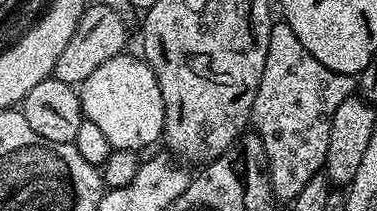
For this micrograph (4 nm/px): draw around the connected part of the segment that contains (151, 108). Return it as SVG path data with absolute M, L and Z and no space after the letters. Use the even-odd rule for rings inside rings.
M123 51L108 63L96 67L88 79L84 79L78 89L78 98L82 104L82 116L87 121L96 123L100 127L100 132L108 138L111 150L115 149L133 149L143 151L149 145L159 144L163 136L162 128L164 127L164 98L160 95L160 83L156 83L156 75L152 67L141 56L133 57L130 51Z

